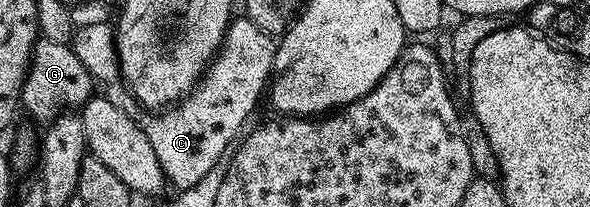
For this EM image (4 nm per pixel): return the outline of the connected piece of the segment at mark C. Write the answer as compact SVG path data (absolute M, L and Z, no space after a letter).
M247 20L231 21L230 30L226 33L222 47L210 61L209 68L203 72L198 85L169 110L155 115L158 116L155 120L145 122L147 138L151 140L152 148L156 152L170 188L172 186L174 190L183 190L194 186L219 161L220 154L228 144L239 139L240 128L253 112L261 94L263 97L271 79L276 48L277 41L262 31L261 25Z

